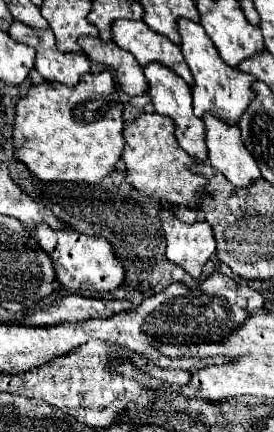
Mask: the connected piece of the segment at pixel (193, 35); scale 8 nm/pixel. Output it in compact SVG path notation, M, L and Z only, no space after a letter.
M179 19L177 29L181 35L183 57L191 69L191 75L193 75L193 109L195 109L195 115L203 117L205 113L211 113L225 123L237 123L241 113L247 109L249 101L253 99L251 83L255 81L255 77L251 73L239 71L237 67L225 65L225 61L221 61L215 45L211 43L211 39L207 37L205 29L199 23L189 21L189 19Z

